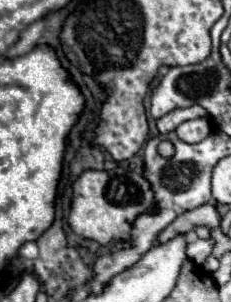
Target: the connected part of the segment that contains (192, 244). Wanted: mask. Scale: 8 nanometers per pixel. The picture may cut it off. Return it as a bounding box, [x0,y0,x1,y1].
[187,235,215,265]

